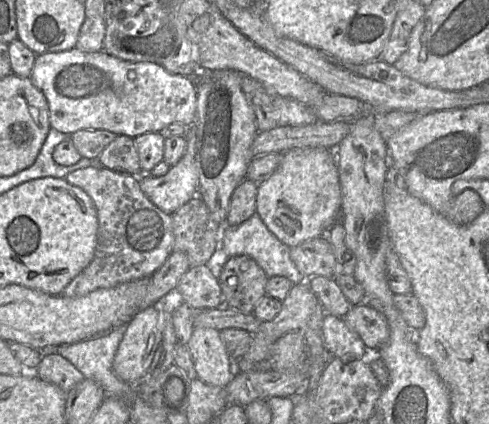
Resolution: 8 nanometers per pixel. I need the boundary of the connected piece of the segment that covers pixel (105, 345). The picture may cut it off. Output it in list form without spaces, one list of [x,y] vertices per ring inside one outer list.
[[[118,327],[112,329],[106,335],[101,336],[99,338],[91,338],[89,340],[84,340],[77,343],[61,345],[56,348],[51,348],[51,350],[55,350],[58,354],[69,360],[80,372],[82,372],[85,378],[92,379],[96,383],[98,383],[104,389],[105,393],[107,394],[107,397],[115,397],[128,401],[128,399],[133,393],[134,385],[131,385],[119,379],[113,371],[114,357],[118,350],[119,344],[123,338],[124,332],[125,332],[125,327]]]

